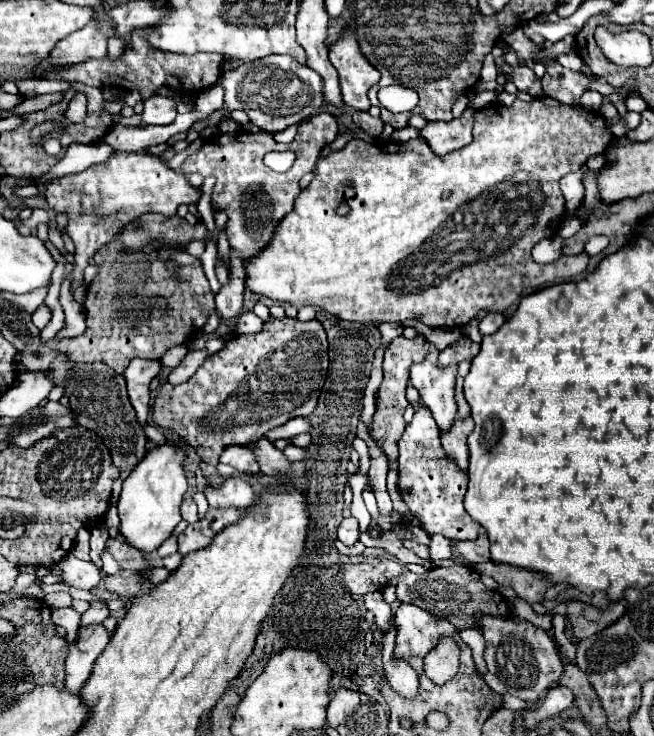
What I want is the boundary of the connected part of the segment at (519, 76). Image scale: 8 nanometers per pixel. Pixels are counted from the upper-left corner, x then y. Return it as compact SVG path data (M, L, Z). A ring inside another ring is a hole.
M519 65L519 67L511 69L509 71L509 81L513 81L519 91L525 91L525 93L529 93L533 97L541 97L543 95L541 79L527 65Z

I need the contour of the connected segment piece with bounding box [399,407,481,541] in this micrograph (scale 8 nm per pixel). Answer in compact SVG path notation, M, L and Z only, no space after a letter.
M419 407L413 415L413 421L405 427L399 439L399 465L399 487L403 499L409 509L423 521L425 529L431 535L439 533L453 541L475 539L479 535L481 525L463 507L463 497L467 493L467 477L463 471L457 471L453 461L445 457L445 451L441 447L441 433L429 409Z

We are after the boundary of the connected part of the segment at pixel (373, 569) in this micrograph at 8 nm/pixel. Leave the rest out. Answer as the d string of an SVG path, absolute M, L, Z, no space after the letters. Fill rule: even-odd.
M361 557L357 563L343 567L343 579L351 593L365 595L369 591L381 591L401 575L401 565L393 557Z

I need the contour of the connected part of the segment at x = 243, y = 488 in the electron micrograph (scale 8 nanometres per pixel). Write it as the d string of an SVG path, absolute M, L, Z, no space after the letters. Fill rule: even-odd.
M239 477L225 479L219 487L207 485L203 489L203 495L207 497L209 507L215 507L215 509L227 509L227 507L241 509L241 507L251 507L257 501L257 495L249 487L249 483Z

